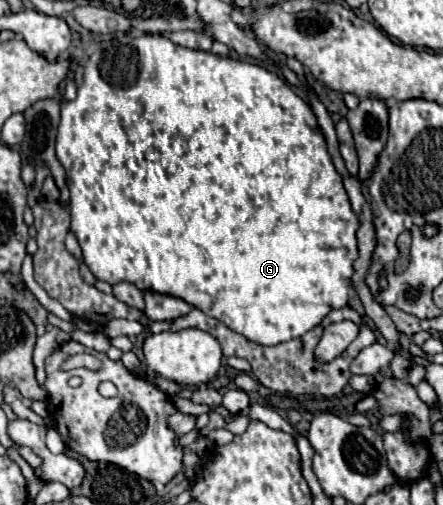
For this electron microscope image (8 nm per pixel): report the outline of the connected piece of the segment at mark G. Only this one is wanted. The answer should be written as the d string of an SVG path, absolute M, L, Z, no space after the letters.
M124 35L112 39L108 47L98 49L84 65L84 83L80 85L76 99L62 105L56 155L68 173L66 183L70 189L72 211L70 229L76 233L84 261L96 279L110 285L128 281L142 291L152 289L156 293L180 297L188 305L202 309L208 317L228 325L246 339L258 339L258 345L278 345L298 339L312 327L320 325L332 309L346 307L352 263L358 259L358 221L352 213L342 179L332 165L312 107L300 99L274 71L248 61L238 61L234 57L220 57L212 51L180 47L164 35Z

